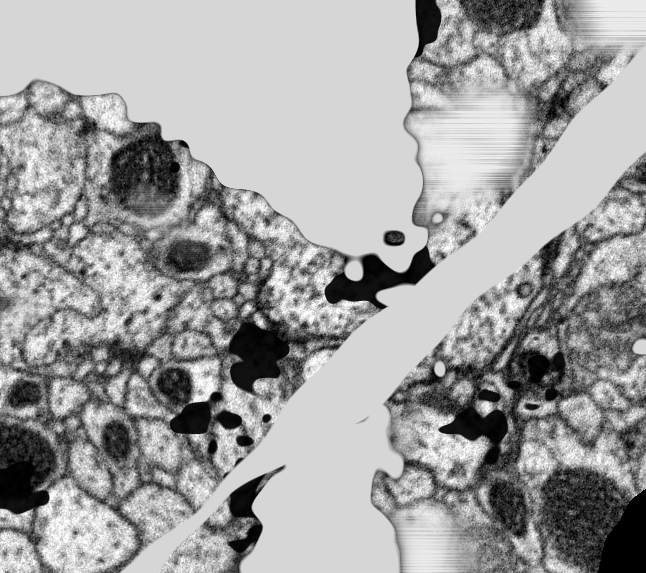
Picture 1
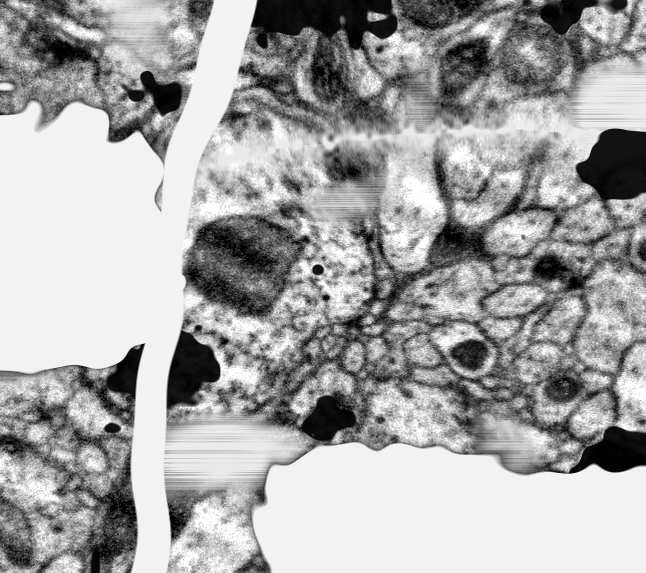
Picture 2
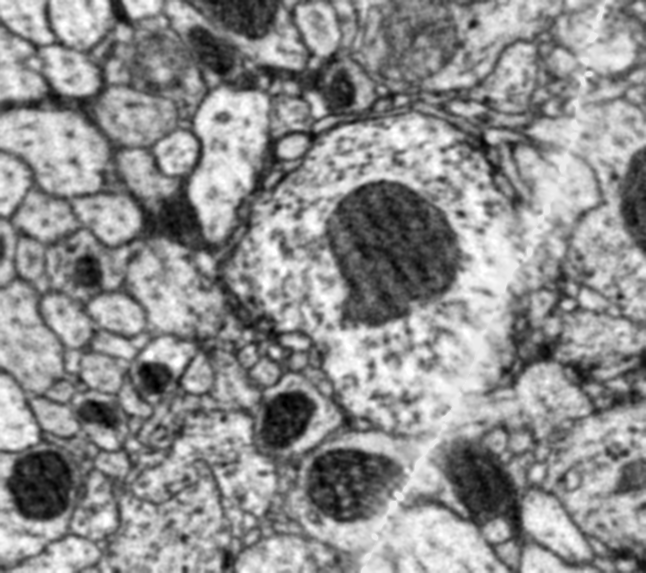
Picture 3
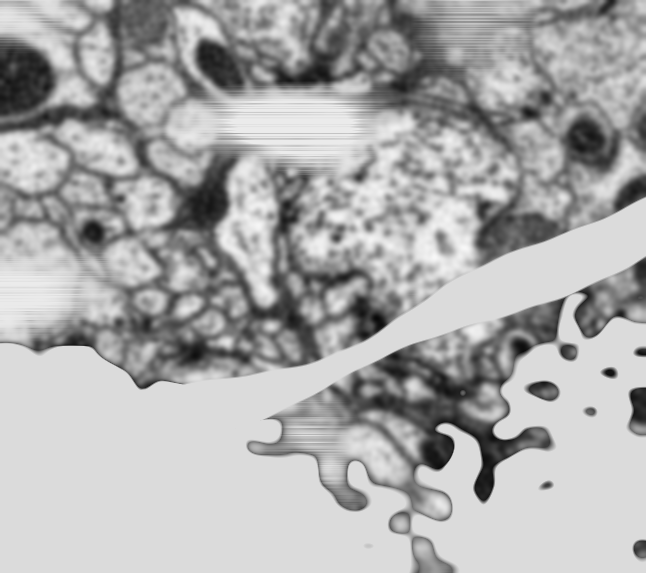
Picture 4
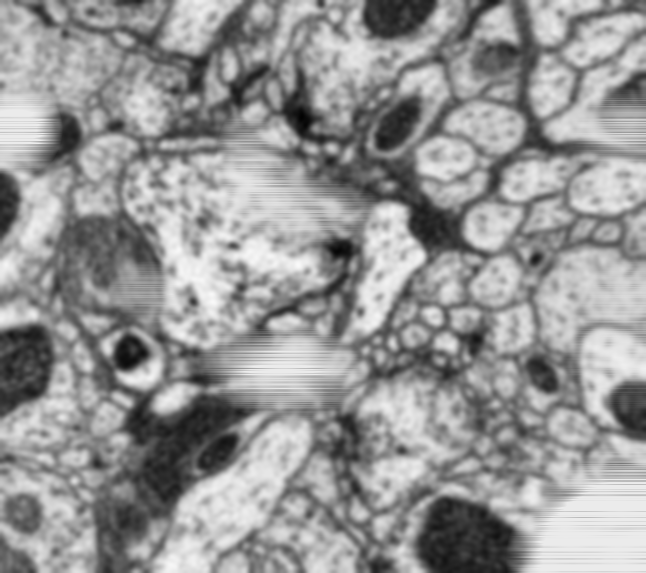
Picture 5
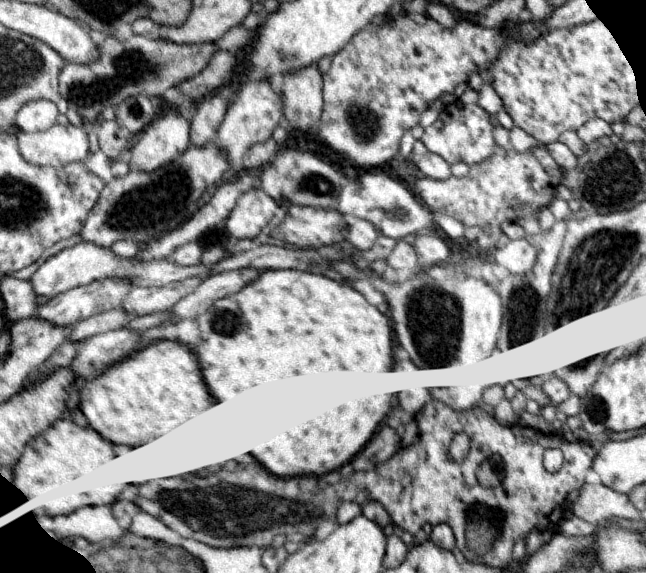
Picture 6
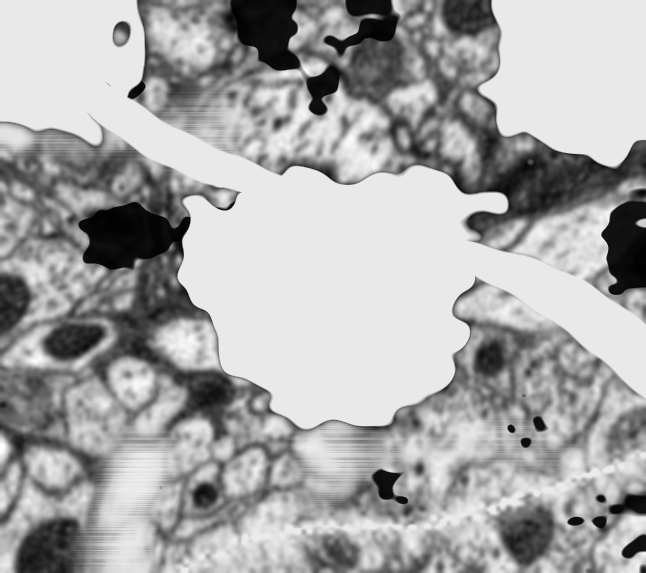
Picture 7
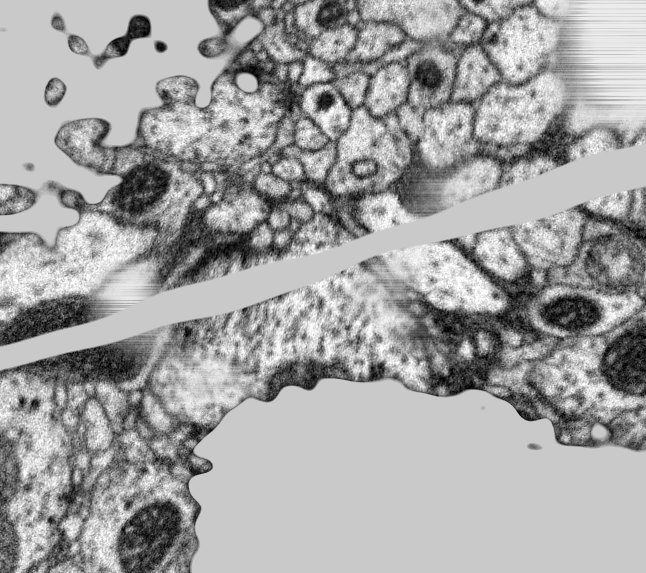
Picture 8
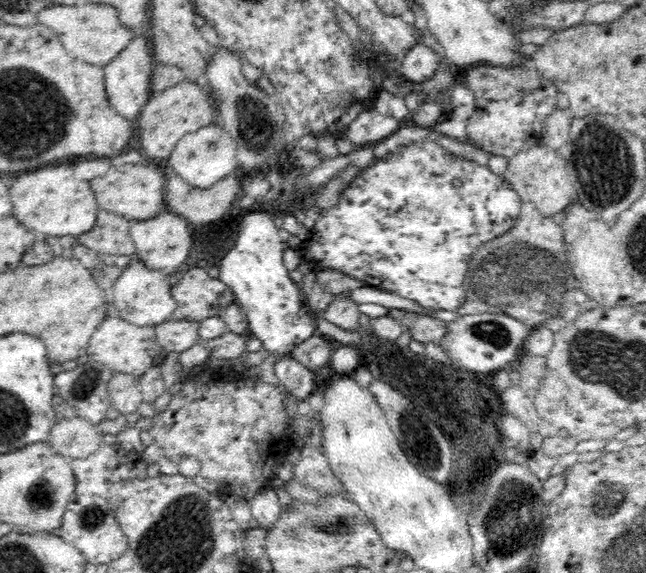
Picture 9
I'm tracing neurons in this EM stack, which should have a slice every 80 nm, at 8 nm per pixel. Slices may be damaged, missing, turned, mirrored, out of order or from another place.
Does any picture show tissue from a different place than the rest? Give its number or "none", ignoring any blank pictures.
6

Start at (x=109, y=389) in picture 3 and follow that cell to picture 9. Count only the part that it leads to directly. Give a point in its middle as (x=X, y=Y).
(x=126, y=395)

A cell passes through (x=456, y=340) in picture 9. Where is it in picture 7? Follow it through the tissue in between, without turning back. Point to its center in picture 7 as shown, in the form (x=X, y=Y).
(x=416, y=102)

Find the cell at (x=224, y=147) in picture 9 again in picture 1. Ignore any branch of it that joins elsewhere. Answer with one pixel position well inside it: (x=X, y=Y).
(x=409, y=483)

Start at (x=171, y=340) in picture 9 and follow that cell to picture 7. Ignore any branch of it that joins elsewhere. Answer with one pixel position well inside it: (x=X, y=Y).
(x=287, y=472)

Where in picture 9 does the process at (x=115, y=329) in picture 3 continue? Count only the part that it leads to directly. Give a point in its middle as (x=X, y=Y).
(x=143, y=298)

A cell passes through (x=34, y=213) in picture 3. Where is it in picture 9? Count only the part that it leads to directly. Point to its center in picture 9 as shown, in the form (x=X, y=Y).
(x=111, y=234)

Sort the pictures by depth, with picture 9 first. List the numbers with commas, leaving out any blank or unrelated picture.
9, 5, 4, 7, 8, 2, 1, 3

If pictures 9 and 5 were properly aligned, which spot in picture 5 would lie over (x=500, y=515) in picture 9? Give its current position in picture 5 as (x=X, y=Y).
(x=139, y=512)

